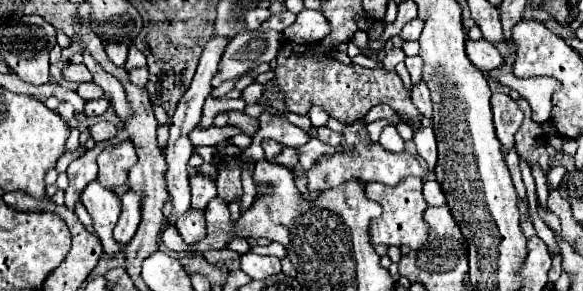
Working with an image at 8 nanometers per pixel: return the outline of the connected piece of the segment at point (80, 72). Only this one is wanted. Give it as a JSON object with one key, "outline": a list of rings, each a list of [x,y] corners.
{"outline":[[[66,62],[62,68],[62,78],[68,82],[92,82],[92,74],[84,64]]]}

